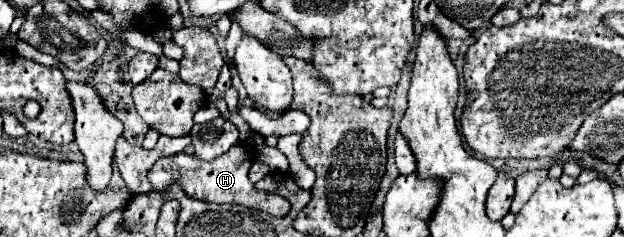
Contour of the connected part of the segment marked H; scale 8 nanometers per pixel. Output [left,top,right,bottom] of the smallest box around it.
[147,144,289,216]

